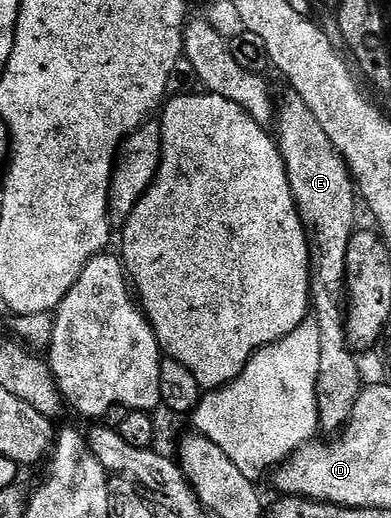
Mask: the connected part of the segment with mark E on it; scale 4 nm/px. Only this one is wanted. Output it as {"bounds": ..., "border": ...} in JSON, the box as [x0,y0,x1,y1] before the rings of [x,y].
{"bounds":[276,91,364,435],"border":[[[286,91],[286,94],[282,97],[282,102],[279,105],[277,102],[276,121],[277,117],[276,144],[279,154],[282,156],[282,163],[286,168],[286,178],[290,184],[290,190],[294,196],[302,226],[306,229],[306,239],[310,243],[310,307],[312,320],[317,323],[320,331],[320,375],[316,387],[318,424],[323,434],[326,432],[334,435],[350,420],[356,399],[362,394],[364,388],[362,373],[358,370],[357,359],[354,358],[357,356],[351,350],[344,324],[344,294],[348,289],[346,252],[352,249],[352,238],[356,232],[356,226],[354,226],[356,186],[345,161],[334,150],[332,139],[328,139],[328,135],[324,135],[324,127],[320,127],[316,115],[312,115],[308,103],[304,103],[304,99],[300,99],[298,93]]]}

